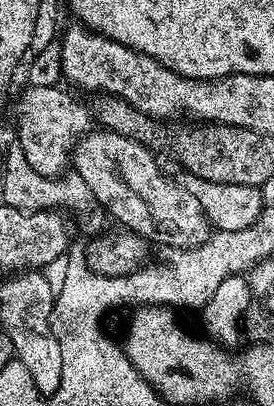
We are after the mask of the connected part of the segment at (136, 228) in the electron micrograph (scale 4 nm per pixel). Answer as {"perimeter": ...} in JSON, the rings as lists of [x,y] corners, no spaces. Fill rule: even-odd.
{"perimeter":[[[94,128],[91,129],[86,137],[78,139],[78,145],[74,147],[74,153],[72,155],[72,166],[76,173],[78,173],[80,177],[83,178],[84,182],[88,184],[88,188],[91,189],[95,203],[97,203],[99,207],[102,205],[116,221],[124,225],[121,227],[124,227],[127,231],[138,234],[141,238],[145,238],[147,243],[155,244],[154,242],[159,242],[160,245],[164,246],[163,248],[189,248],[200,245],[212,233],[212,227],[204,212],[201,210],[199,201],[196,200],[192,192],[186,190],[185,185],[178,183],[177,186],[177,184],[174,183],[160,167],[158,167],[158,162],[153,157],[157,158],[149,149],[147,149],[147,147],[143,146],[142,143],[138,142],[135,138],[129,138],[123,134],[117,134],[115,130]]]}

